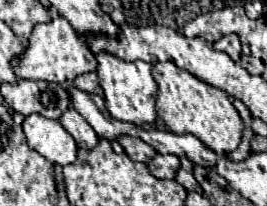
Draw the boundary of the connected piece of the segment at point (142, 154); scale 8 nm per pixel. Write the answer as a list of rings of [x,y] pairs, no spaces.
[[[123,135],[123,137],[119,137],[117,141],[123,145],[125,153],[127,153],[133,161],[149,163],[149,161],[155,157],[153,147],[149,147],[149,145],[147,145],[145,141],[141,141],[141,139],[135,139],[135,137],[129,137],[129,135]]]

